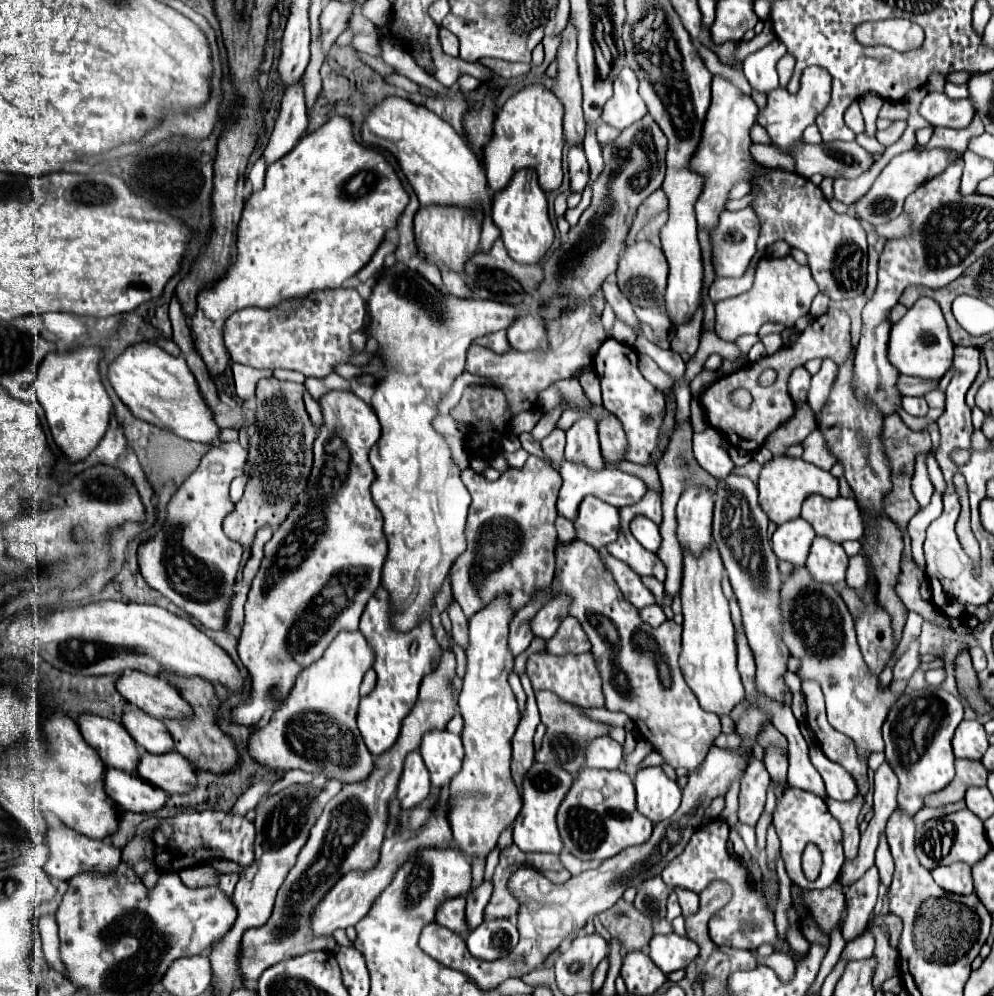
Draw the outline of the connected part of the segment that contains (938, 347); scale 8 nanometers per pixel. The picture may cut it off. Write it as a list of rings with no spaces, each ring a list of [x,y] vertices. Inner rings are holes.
[[[929,298],[917,300],[915,306],[909,308],[907,314],[897,324],[893,324],[889,340],[889,360],[901,374],[933,378],[933,380],[941,380],[943,374],[951,368],[953,342],[949,338],[943,312],[939,304],[935,304],[935,300]]]

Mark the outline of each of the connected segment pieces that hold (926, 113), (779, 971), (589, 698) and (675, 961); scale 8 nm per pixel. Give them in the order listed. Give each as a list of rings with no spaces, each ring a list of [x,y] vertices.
[[[929,92],[921,106],[919,114],[931,126],[947,126],[947,128],[967,128],[975,116],[975,108],[969,98],[965,100],[949,100],[945,94]]]
[[[773,952],[769,958],[757,958],[757,960],[759,960],[759,964],[771,966],[775,970],[775,974],[779,976],[779,980],[791,980],[791,976],[795,976],[795,962],[787,954]]]
[[[533,654],[527,662],[527,674],[531,678],[533,690],[551,690],[553,694],[561,696],[563,700],[571,704],[579,704],[581,708],[601,708],[603,706],[603,692],[601,692],[601,678],[597,664],[591,656],[587,654],[565,654],[565,656],[555,656],[555,654]]]
[[[655,934],[651,940],[649,956],[665,974],[687,968],[697,954],[699,954],[699,946],[685,936]]]

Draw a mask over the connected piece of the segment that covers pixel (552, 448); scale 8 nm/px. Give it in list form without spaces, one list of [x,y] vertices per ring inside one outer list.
[[[555,428],[549,436],[545,436],[541,440],[541,446],[543,446],[543,452],[547,452],[545,456],[557,466],[561,464],[563,460],[563,448],[565,448],[565,430],[561,428]]]

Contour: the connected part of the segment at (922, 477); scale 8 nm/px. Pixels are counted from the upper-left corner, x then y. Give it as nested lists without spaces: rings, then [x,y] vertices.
[[[923,452],[915,458],[915,476],[911,482],[911,490],[913,490],[913,496],[917,498],[919,506],[925,508],[933,494],[933,484],[927,474],[927,452]]]

